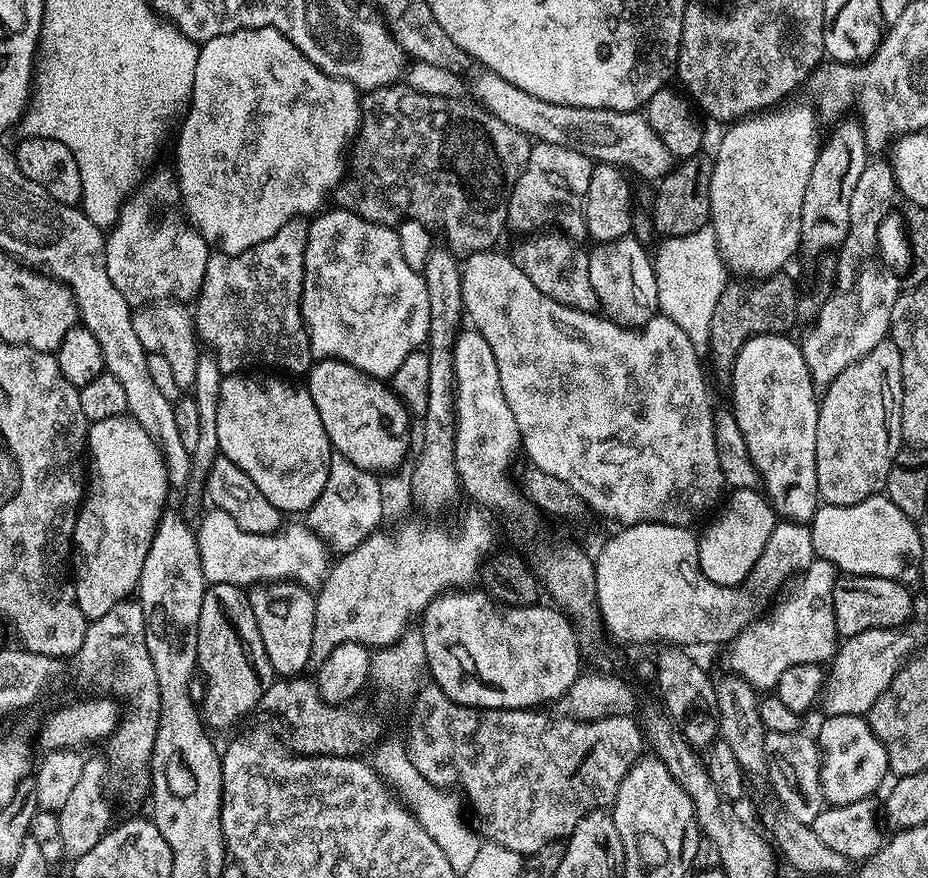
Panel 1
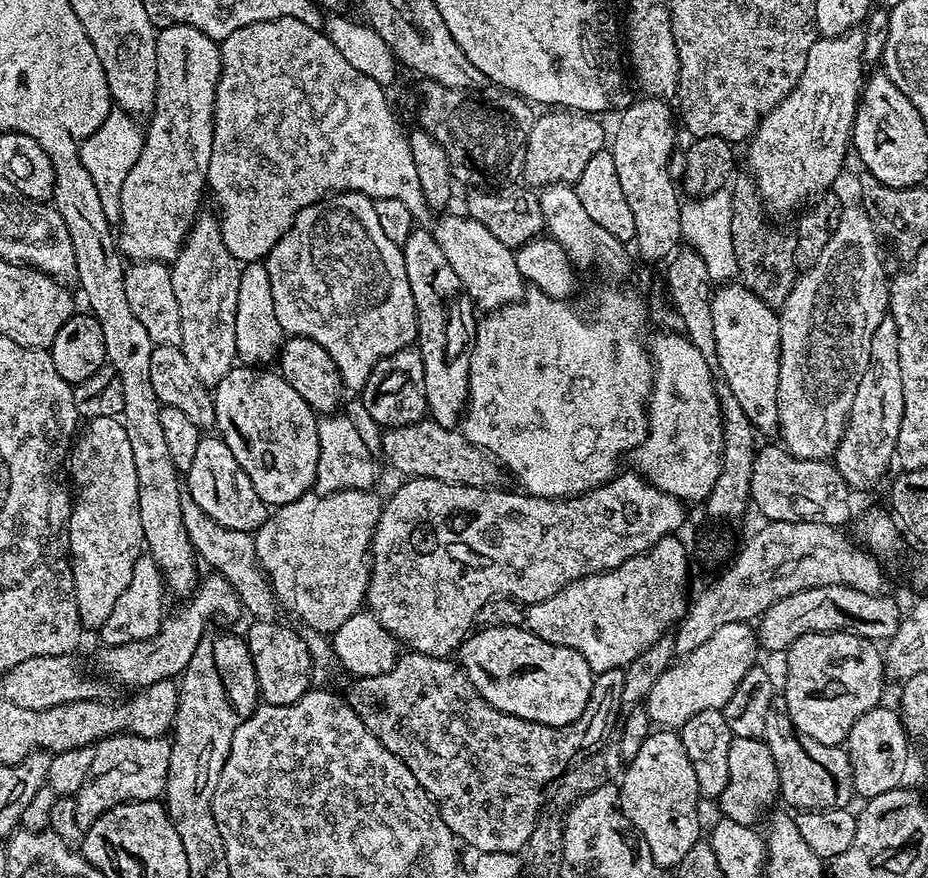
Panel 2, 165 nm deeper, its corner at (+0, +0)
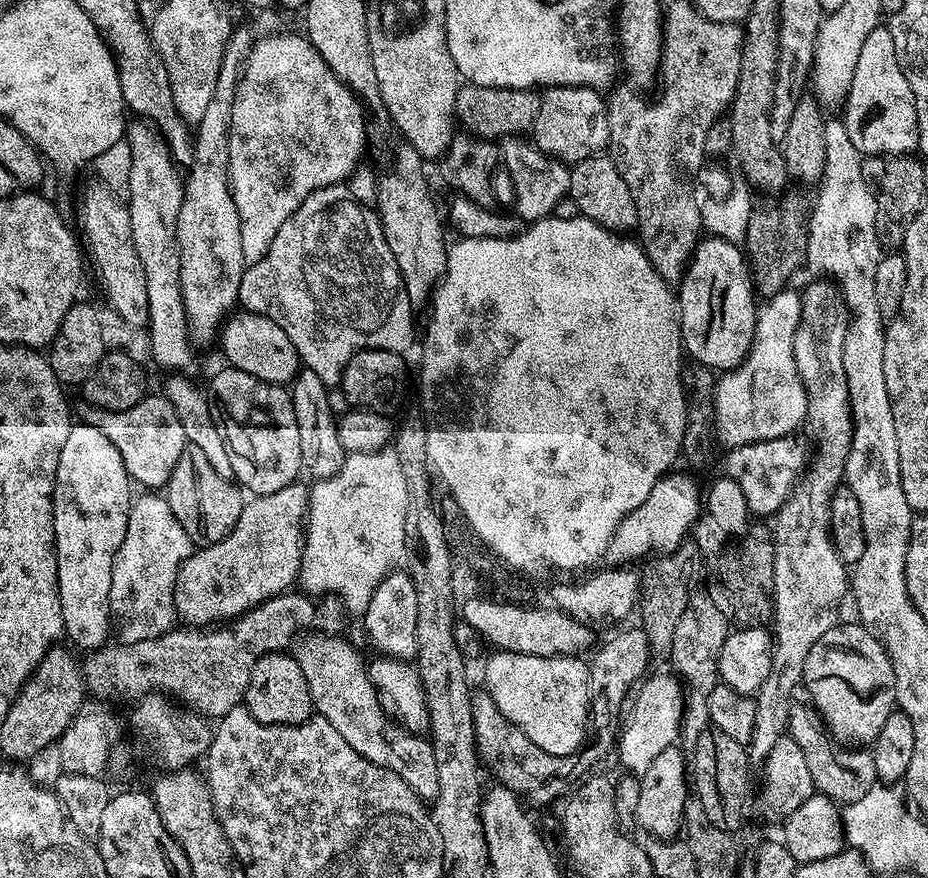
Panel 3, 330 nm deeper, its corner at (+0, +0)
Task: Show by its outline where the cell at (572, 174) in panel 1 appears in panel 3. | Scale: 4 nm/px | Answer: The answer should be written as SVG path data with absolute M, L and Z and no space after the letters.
M558 86L541 95L538 118L532 123L530 140L537 148L571 166L587 156L603 153L608 147L610 122L605 97L595 88Z

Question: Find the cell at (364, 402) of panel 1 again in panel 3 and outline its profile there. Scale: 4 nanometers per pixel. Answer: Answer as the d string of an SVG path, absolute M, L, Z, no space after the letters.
M236 310L231 313L222 325L218 336L218 345L224 351L224 356L229 365L267 384L291 385L302 365L300 356L294 350L294 342L286 338L286 330L270 318L257 312Z

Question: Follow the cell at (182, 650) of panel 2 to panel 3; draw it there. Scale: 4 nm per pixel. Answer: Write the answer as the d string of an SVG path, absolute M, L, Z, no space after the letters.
M297 482L295 484L291 484L290 486L282 486L282 490L278 490L274 494L262 494L261 496L253 495L251 498L245 499L244 501L244 509L242 510L242 514L238 514L238 522L234 526L234 530L230 533L226 538L222 538L216 544L205 544L203 546L197 547L190 558L186 558L186 562L181 568L178 570L178 578L176 579L176 589L174 590L174 602L176 603L176 614L177 617L185 625L188 626L216 626L219 625L221 622L227 622L229 620L234 620L236 617L241 616L242 614L246 614L249 612L250 609L256 608L259 604L263 602L263 600L269 600L270 598L274 598L275 596L280 595L282 592L289 591L297 583L299 574L300 574L300 563L302 562L302 554L304 553L304 528L302 525L305 523L306 517L308 515L308 498L310 495L310 488L309 485L306 483L305 485L303 482Z

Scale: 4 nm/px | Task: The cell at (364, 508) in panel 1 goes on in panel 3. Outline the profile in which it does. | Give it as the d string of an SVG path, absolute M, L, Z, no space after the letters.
M301 367L290 385L294 418L298 422L298 443L302 449L302 469L316 480L325 480L338 474L346 455L342 443L338 440L338 416L334 411L333 401L328 401L328 392L329 385L324 384L322 378L314 374L314 370L305 367Z

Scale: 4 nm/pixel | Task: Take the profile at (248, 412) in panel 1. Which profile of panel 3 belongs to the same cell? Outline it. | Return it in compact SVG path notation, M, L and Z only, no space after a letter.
M224 366L212 380L210 400L235 479L245 489L248 487L249 493L274 494L282 486L297 483L296 475L302 472L298 422L294 418L292 397L281 385L267 384L242 370Z

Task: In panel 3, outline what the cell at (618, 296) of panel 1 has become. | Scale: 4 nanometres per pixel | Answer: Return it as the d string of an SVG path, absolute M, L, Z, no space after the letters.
M520 134L501 139L498 147L502 165L512 179L512 192L516 195L515 215L524 222L541 220L551 215L555 211L554 205L567 197L571 169L563 161L548 156Z

